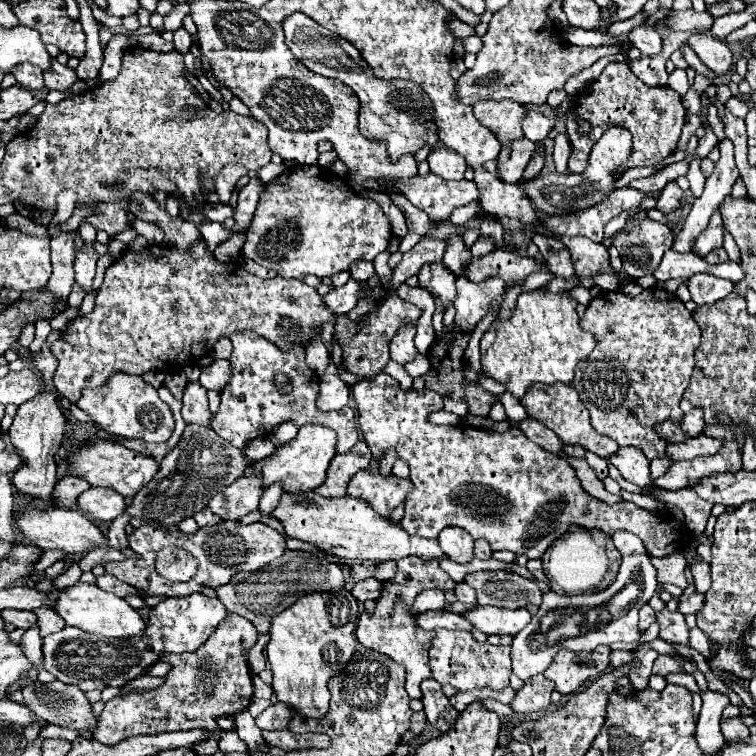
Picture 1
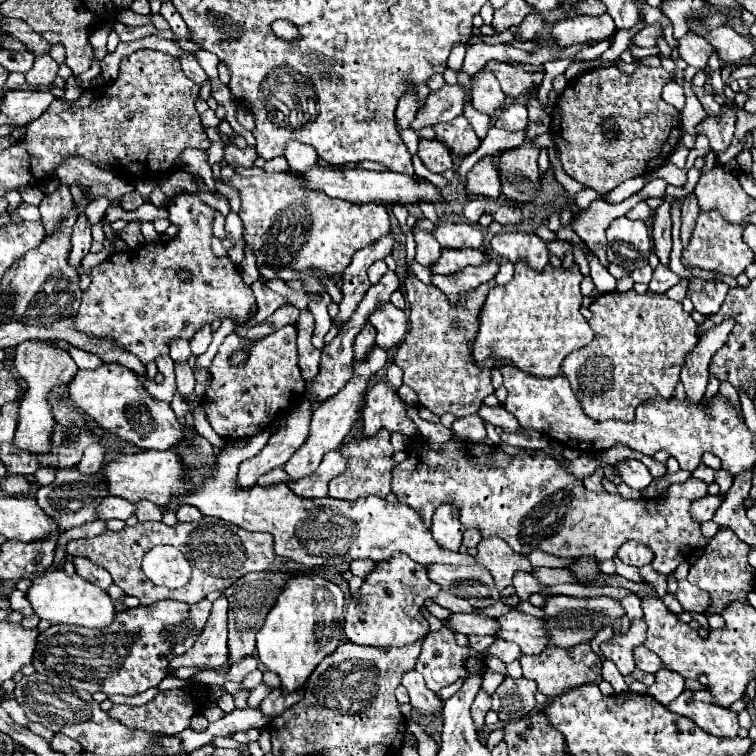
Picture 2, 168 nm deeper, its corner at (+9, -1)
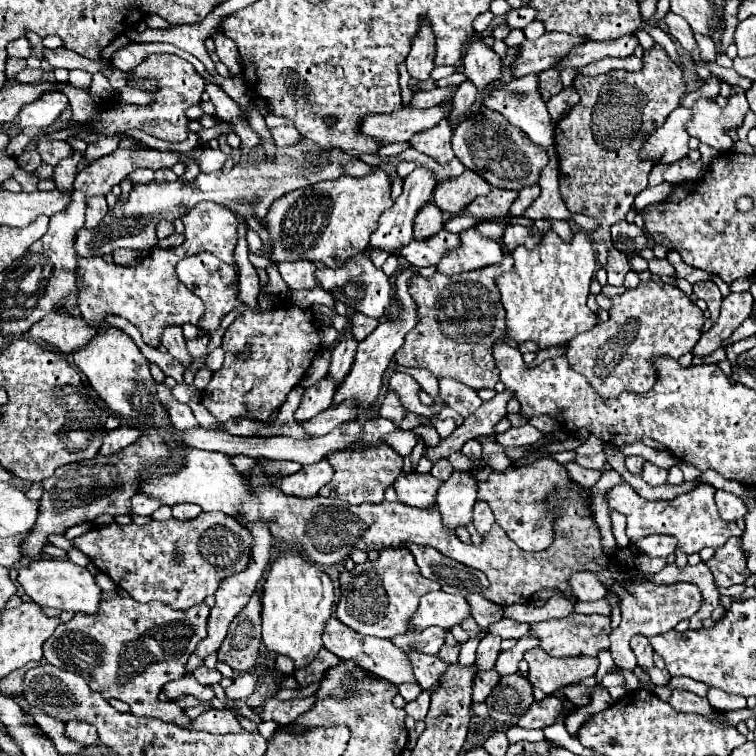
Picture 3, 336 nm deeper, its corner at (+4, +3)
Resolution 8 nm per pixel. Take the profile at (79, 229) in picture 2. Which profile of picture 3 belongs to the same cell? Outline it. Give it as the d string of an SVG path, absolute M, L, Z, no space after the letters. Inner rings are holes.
M93 196L89 202L87 202L87 220L85 220L85 226L89 230L97 228L101 224L101 218L105 216L107 212L107 202L105 202L105 196Z

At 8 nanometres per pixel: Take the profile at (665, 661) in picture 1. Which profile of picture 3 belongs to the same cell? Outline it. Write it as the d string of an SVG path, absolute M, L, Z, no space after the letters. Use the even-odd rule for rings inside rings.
M633 636L631 638L631 650L633 650L633 654L637 658L637 664L641 668L655 666L655 662L653 662L653 648L651 648L651 644L649 644L649 640L645 636Z

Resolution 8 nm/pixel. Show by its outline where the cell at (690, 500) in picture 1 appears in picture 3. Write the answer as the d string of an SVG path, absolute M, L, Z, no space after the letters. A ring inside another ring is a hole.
M717 490L715 492L715 502L719 508L719 514L723 520L739 520L747 514L747 506L743 504L743 500L731 492L725 490Z

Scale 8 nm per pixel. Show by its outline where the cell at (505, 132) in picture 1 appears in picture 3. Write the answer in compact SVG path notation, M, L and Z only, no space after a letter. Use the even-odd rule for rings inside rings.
M471 40L467 44L463 66L465 66L463 70L465 76L479 90L485 90L489 84L493 84L501 76L501 58L483 40Z

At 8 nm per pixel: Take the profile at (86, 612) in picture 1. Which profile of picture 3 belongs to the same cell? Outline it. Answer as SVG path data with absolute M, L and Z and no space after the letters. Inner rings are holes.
M53 558L33 560L19 568L17 582L23 586L25 594L43 608L53 606L71 612L95 614L101 604L101 588L95 584L93 574L87 568L73 564L71 560L53 560Z

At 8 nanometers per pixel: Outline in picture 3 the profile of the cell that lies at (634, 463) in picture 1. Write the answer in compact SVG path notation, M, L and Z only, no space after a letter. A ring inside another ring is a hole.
M645 462L645 468L641 472L643 480L647 484L651 484L651 486L663 486L663 484L667 484L667 474L669 474L667 470L663 470L663 468L659 468L659 466L651 464L651 462Z

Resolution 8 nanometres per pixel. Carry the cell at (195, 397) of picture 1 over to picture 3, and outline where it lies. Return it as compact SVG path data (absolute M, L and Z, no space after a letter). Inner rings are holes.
M165 326L165 332L161 334L161 344L167 348L171 356L175 356L183 366L191 364L191 356L185 348L185 336L181 326Z

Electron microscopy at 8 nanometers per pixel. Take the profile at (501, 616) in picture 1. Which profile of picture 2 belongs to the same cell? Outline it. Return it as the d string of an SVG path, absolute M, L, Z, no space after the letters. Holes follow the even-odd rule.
M510 610L496 618L500 632L496 638L516 642L522 650L522 654L538 654L548 646L546 630L536 616L528 616L520 610Z

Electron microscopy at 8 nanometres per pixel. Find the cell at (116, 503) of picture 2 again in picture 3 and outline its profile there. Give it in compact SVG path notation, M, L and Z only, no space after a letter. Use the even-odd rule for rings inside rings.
M135 494L133 500L131 500L131 508L139 516L151 516L161 506L163 506L161 500L153 500L153 498L145 496L145 494Z

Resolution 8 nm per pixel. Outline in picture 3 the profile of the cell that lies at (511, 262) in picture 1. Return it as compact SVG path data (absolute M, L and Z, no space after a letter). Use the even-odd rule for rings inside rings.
M441 230L437 232L437 236L431 236L429 240L413 238L405 248L401 248L401 252L393 252L393 254L403 256L415 268L423 268L423 266L435 266L447 250L453 250L459 244L461 244L459 234Z

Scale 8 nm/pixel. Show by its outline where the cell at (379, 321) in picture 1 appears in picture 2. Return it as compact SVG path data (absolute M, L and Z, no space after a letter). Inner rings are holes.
M368 324L368 326L362 328L362 332L354 340L356 360L366 360L366 356L372 352L374 346L376 346L376 330Z

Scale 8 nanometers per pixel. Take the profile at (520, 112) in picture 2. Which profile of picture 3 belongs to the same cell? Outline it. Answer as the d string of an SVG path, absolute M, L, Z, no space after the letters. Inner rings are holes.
M527 74L523 78L515 78L503 86L489 90L489 94L483 96L483 104L491 110L501 112L511 124L521 128L535 144L541 144L545 148L553 144L553 122L547 112L545 100L539 94L539 76L537 74Z

